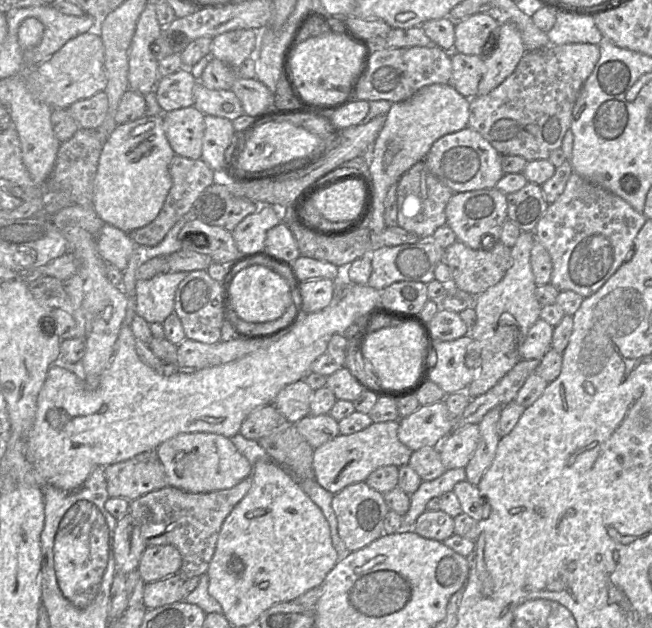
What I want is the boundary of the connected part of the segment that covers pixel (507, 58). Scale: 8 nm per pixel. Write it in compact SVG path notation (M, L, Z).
M501 21L498 27L498 45L492 54L484 56L484 74L478 84L477 96L484 96L509 75L526 53L520 32L516 25Z

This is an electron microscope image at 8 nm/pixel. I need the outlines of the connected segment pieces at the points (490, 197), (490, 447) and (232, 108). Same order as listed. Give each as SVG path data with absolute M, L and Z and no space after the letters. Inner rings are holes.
M497 188L480 189L454 193L446 209L446 224L454 231L456 238L472 249L481 249L482 236L492 235L493 241L500 241L502 226L507 219L506 194Z
M495 407L489 410L478 424L480 440L471 459L465 466L466 480L475 486L479 484L495 457L501 438L498 434L500 413L501 407Z
M199 80L194 86L194 104L204 115L235 120L244 114L240 100L230 90L209 89Z

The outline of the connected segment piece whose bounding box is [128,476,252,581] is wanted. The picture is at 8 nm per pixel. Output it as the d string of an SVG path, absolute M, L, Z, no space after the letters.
M251 476L230 489L209 493L188 493L167 486L130 502L128 513L139 526L147 547L172 545L177 548L182 557L182 565L177 574L186 581L206 574L224 520L251 486Z

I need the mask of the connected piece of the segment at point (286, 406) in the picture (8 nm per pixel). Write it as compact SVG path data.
M299 380L285 386L276 396L273 406L295 425L302 418L310 414L310 403L313 389L305 382Z

